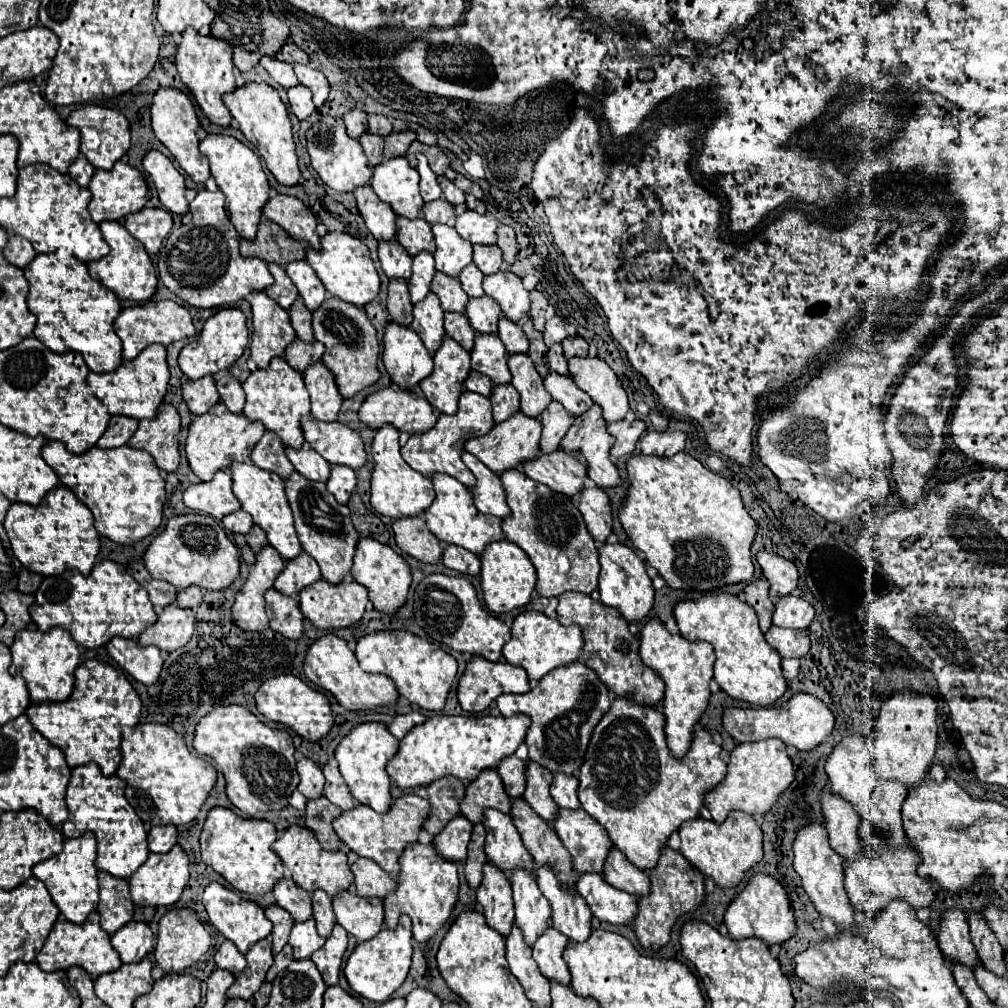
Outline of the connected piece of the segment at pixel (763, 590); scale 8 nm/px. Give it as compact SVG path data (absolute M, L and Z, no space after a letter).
M765 578L749 582L743 590L743 598L749 606L753 606L753 610L759 616L761 632L767 634L767 630L771 628L771 618L773 618L773 610L775 610L775 604L769 598L769 582Z

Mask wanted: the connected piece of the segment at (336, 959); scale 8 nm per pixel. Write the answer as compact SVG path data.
M337 924L333 928L331 936L327 938L325 946L319 948L311 956L311 960L315 962L315 966L321 972L327 986L335 986L339 982L339 972L341 972L341 962L343 962L345 950L347 950L347 932Z

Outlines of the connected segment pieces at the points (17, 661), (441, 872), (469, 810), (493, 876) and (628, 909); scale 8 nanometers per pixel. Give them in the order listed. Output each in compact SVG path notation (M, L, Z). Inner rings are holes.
M27 628L15 634L15 642L11 646L13 662L9 666L11 674L21 674L29 688L31 704L37 702L65 702L73 692L73 672L79 664L79 650L71 634L63 628L49 630L43 634L41 630Z
M411 844L407 846L407 852L399 858L401 864L401 874L399 874L399 884L395 894L389 894L383 904L385 904L385 926L395 928L399 922L401 914L407 914L413 920L413 940L417 944L423 944L431 940L437 930L449 920L451 910L457 904L457 894L459 894L459 876L457 876L457 864L455 862L443 862L439 854L435 854L433 844Z
M487 770L479 776L479 782L467 786L467 798L463 800L463 816L471 824L483 822L485 808L495 808L503 814L511 814L511 798L503 788L503 780L497 770Z
M487 862L483 868L483 882L477 890L477 902L481 906L485 922L503 938L507 938L515 920L511 884L501 870L495 870L491 866L491 862Z
M581 874L577 892L601 922L627 926L637 916L637 898L623 890L615 890L601 874Z

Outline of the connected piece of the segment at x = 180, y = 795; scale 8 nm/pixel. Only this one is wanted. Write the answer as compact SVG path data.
M137 724L123 736L121 742L123 762L117 776L127 782L125 798L135 808L137 816L151 824L187 824L197 818L209 792L217 782L217 770L203 758L193 756L183 738L163 724Z

